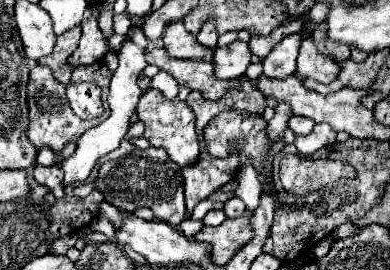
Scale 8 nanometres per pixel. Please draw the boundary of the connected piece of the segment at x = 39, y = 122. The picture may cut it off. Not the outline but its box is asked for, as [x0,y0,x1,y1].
[27,64,109,152]

